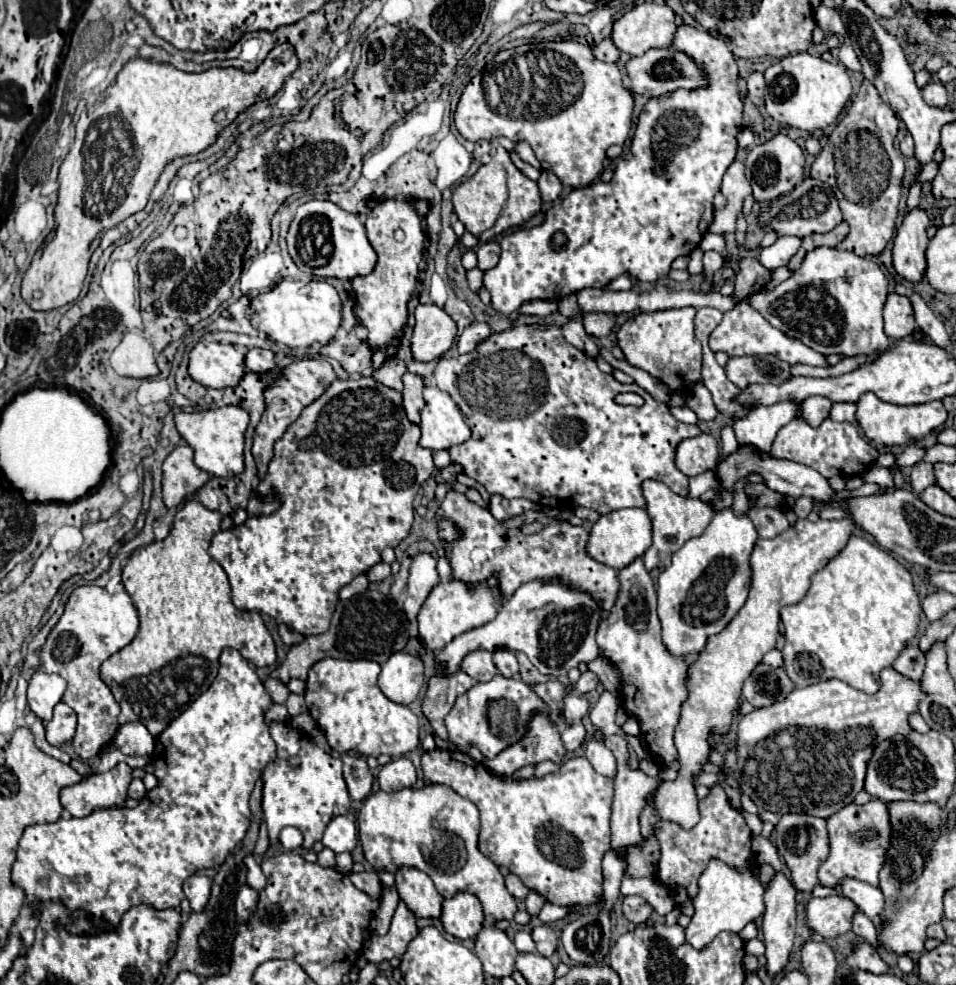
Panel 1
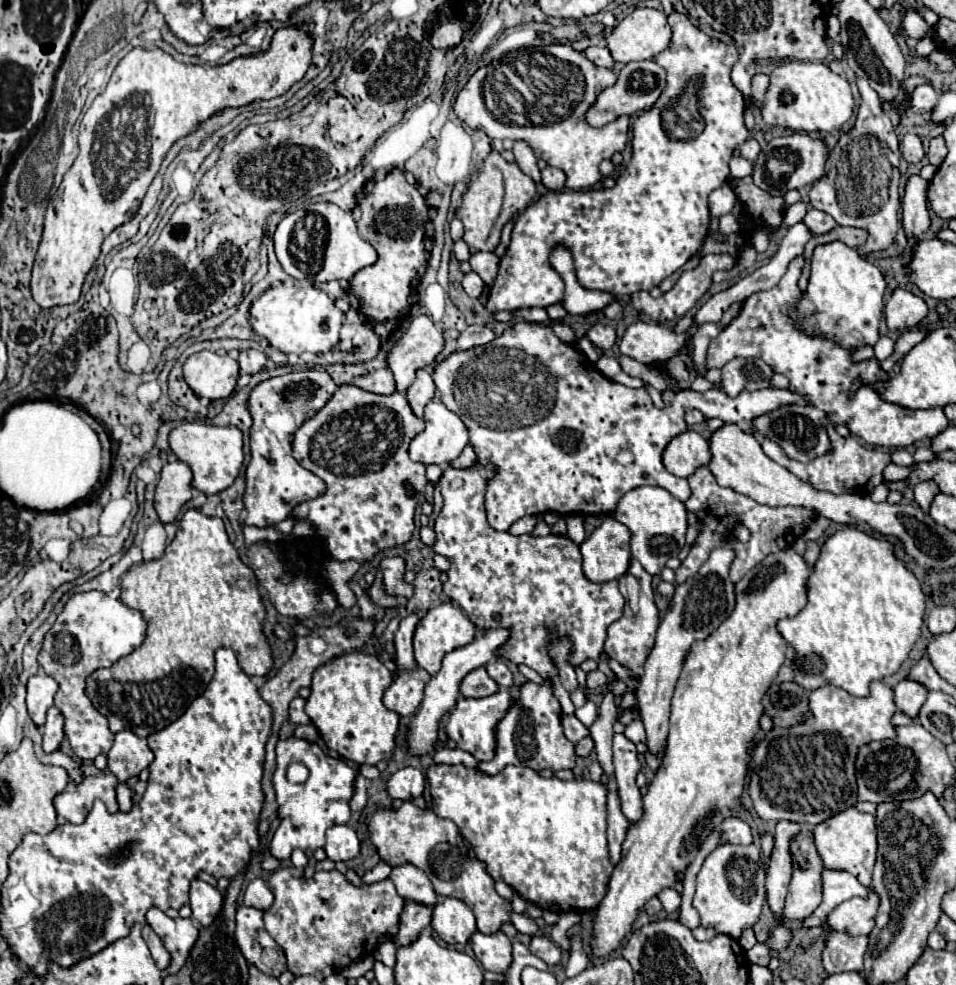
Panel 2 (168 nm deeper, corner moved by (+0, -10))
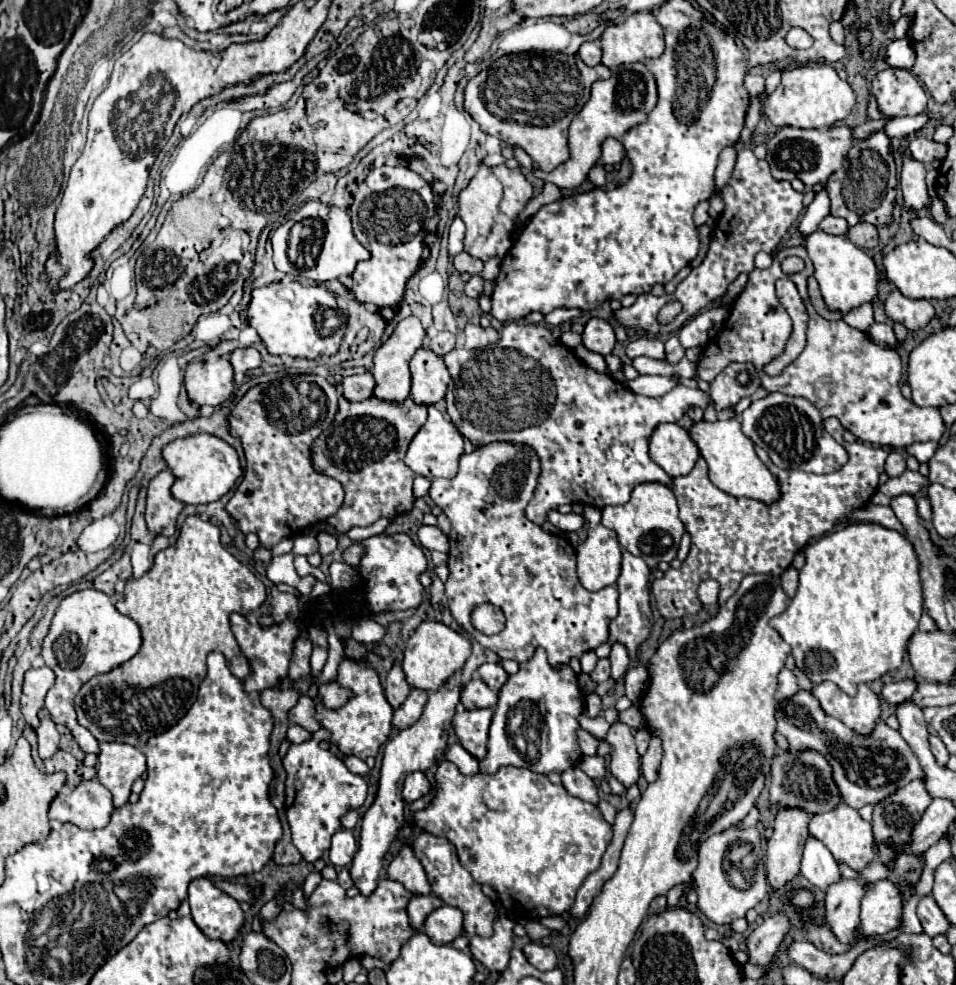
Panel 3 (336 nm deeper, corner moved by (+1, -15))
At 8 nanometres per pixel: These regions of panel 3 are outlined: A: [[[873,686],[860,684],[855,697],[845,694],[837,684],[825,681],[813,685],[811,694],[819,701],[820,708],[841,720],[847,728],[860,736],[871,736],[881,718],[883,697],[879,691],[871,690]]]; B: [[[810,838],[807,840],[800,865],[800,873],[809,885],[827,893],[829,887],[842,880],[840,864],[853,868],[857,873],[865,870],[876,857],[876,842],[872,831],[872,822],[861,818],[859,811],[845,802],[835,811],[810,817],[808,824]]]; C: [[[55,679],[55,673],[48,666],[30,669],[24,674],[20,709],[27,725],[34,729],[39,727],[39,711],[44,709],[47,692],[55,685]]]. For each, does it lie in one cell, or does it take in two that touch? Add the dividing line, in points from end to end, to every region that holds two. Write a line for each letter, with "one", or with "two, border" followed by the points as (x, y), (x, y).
A: one
B: two, border (810, 837), (815, 837), (839, 864)
C: one

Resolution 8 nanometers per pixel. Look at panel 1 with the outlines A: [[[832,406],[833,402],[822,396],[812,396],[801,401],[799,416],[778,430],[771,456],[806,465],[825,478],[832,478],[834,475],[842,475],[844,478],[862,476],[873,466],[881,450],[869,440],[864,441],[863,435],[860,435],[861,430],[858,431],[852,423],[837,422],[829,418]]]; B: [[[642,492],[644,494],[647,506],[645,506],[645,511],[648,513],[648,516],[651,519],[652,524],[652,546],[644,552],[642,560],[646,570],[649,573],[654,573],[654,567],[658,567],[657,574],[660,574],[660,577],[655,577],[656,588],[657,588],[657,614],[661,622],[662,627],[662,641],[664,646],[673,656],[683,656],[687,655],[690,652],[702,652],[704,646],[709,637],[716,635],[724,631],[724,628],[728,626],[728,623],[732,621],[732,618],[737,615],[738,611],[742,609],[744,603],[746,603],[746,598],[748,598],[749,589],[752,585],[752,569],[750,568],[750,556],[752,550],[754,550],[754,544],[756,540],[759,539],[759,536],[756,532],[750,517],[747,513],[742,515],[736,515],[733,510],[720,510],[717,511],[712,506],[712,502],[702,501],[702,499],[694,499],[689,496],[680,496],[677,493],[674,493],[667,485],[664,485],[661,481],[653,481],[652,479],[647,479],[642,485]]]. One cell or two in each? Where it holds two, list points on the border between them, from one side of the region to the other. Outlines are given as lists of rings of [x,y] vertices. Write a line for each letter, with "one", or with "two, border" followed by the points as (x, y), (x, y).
A: two, border (799, 416), (814, 427), (828, 418)
B: two, border (717, 511), (705, 529), (698, 536), (688, 539), (671, 556), (669, 564), (658, 571)

